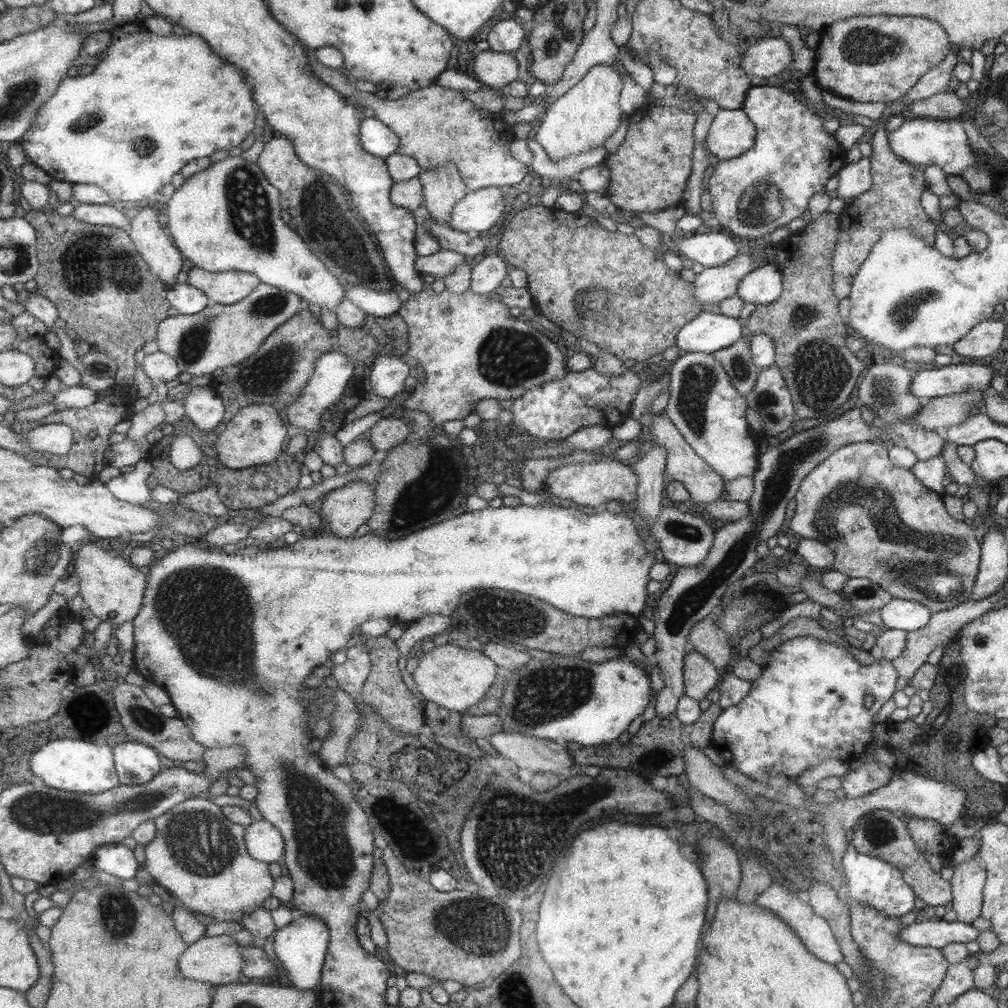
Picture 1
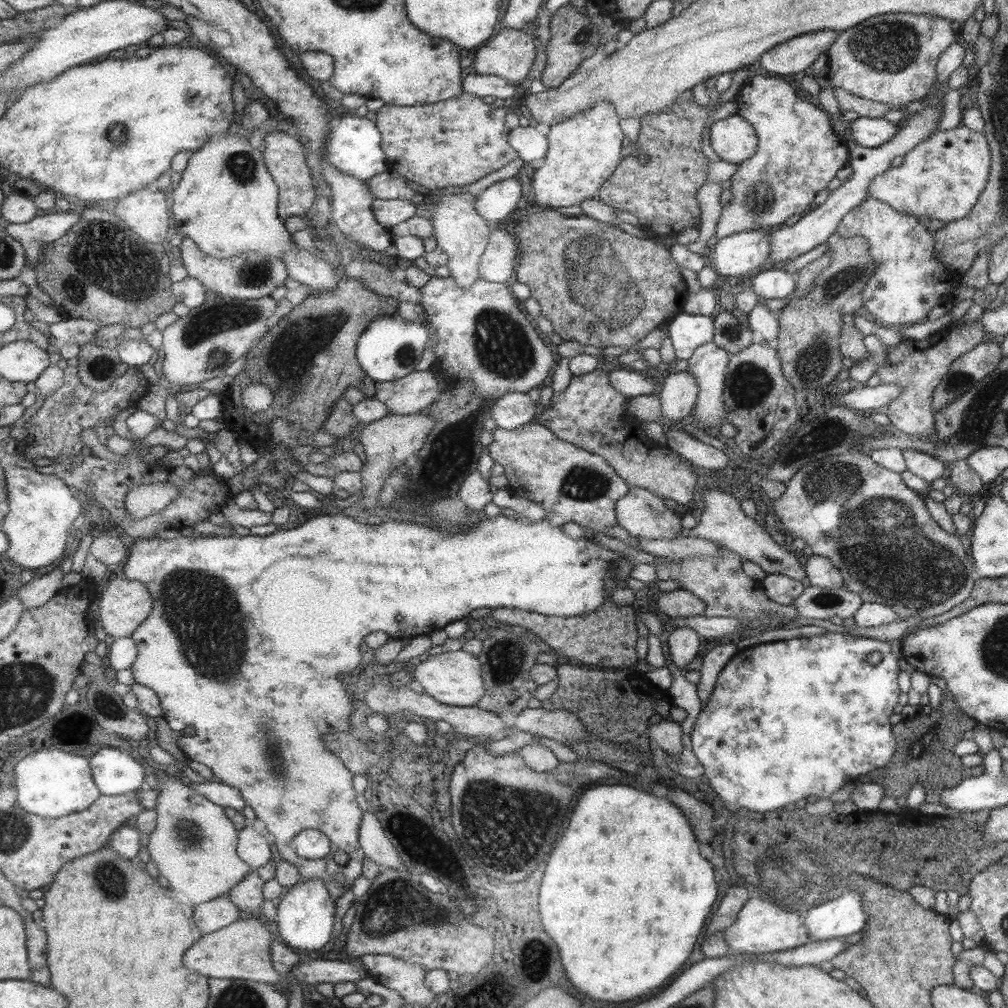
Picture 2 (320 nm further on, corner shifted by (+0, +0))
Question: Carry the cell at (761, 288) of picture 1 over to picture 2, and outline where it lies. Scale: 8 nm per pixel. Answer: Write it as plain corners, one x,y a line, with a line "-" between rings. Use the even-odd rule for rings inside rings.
778,266
764,267
752,280
753,292
759,298
788,298
795,288
793,272
787,272

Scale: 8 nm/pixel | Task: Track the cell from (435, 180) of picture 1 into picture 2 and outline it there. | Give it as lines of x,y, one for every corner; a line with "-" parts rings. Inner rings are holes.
473,194
445,195
440,197
440,201
429,211
429,215
432,213
438,247
449,256
447,266
452,272
452,277
463,288
471,288
480,279
481,256
494,227
482,217
477,203
478,196

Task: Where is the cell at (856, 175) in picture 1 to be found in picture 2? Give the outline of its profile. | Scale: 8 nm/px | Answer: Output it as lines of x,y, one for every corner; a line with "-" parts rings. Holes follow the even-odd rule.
964,125
934,131
903,156
897,168
875,176
868,184
869,196
888,204
895,212
940,222
957,221
969,214
988,184
991,150
982,133

